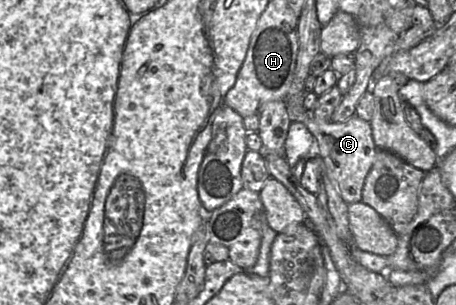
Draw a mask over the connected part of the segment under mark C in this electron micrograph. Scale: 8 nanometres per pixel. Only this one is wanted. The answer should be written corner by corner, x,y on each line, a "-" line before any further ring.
306,91
286,97
286,108
291,122
303,123
315,138
315,153
321,158
327,169
330,180
335,184
342,199
347,205
362,201
365,179
371,170
377,147
375,146
370,122
357,116
342,123
316,120
312,112
304,107

